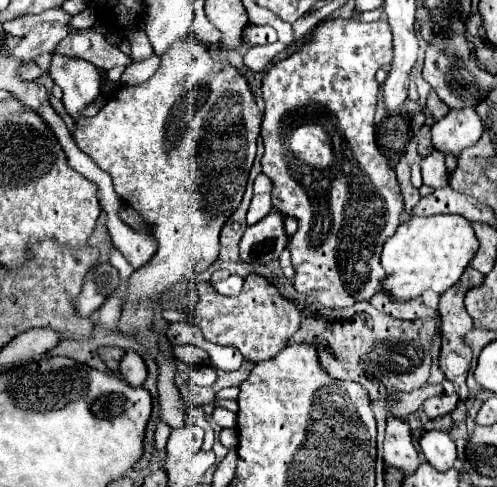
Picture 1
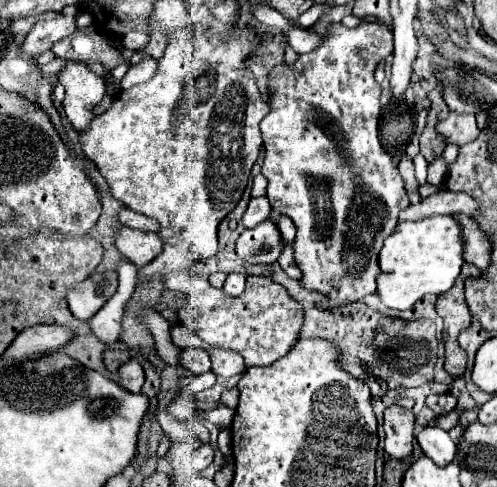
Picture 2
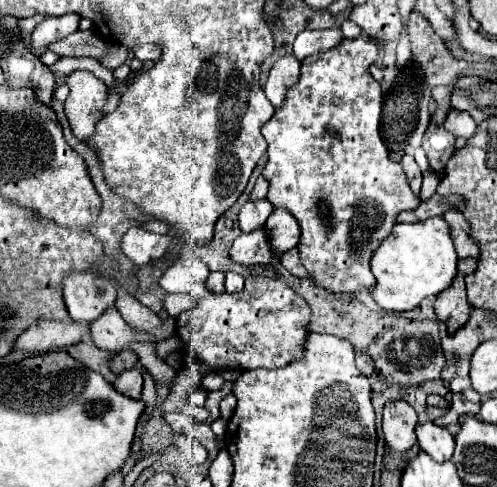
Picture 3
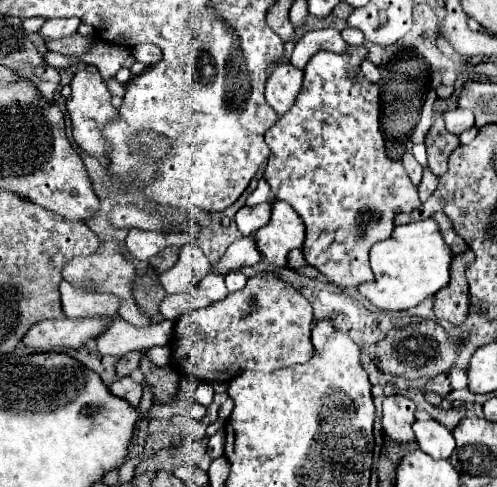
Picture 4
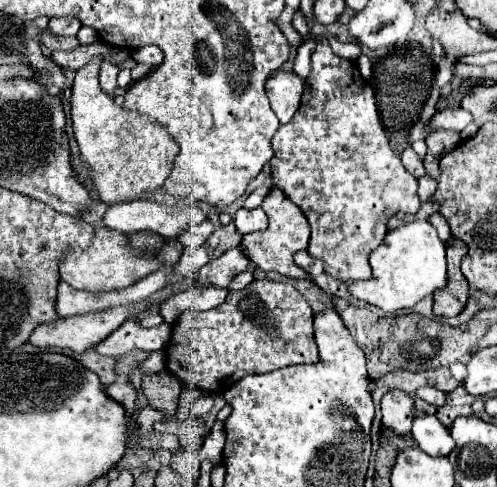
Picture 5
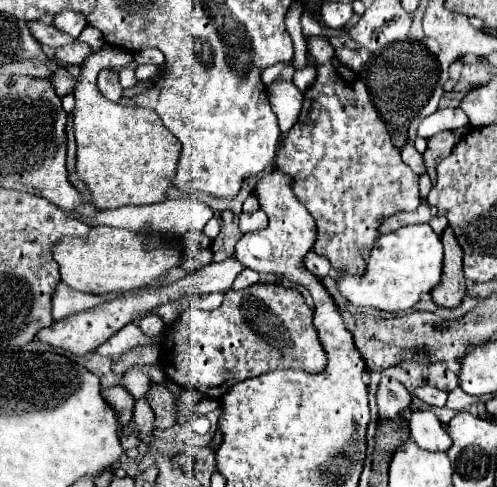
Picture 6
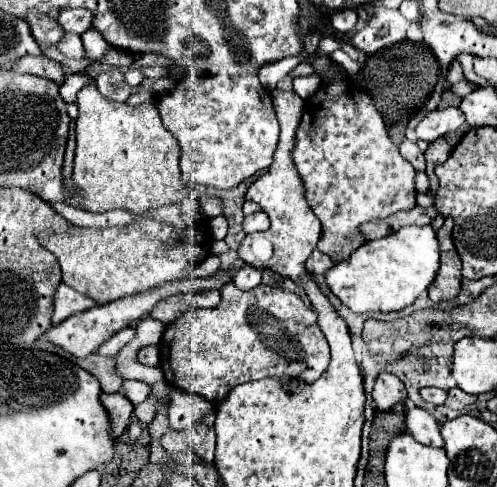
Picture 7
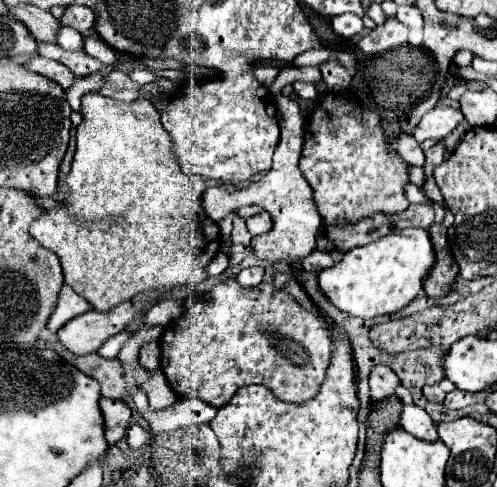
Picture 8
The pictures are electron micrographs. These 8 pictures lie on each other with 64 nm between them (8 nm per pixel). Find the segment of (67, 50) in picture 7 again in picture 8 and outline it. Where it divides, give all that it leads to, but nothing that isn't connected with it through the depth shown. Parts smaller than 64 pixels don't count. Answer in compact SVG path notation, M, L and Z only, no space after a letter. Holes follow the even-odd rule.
M60 24L58 36L56 36L56 44L62 46L64 50L80 50L84 46L84 38L74 28L68 28L68 26Z

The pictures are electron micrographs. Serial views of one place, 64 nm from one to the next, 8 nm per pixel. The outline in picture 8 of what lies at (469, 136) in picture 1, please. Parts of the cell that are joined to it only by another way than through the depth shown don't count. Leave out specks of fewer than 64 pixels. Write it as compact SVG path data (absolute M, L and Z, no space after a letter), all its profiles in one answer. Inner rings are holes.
M434 108L422 116L412 136L416 138L416 142L424 142L426 138L442 140L448 132L452 132L458 126L458 122L462 122L462 118L464 116L458 108Z

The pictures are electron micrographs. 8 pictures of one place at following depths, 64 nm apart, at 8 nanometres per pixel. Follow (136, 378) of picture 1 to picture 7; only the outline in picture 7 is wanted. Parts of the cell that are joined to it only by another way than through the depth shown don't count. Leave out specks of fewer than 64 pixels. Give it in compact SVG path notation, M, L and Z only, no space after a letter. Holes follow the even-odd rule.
M102 394L102 396L100 396L100 402L102 402L102 406L104 406L106 412L108 412L112 438L118 440L118 438L124 434L128 422L130 422L130 416L132 416L134 406L132 406L132 402L130 402L126 396L122 396L122 394L112 394L112 396Z

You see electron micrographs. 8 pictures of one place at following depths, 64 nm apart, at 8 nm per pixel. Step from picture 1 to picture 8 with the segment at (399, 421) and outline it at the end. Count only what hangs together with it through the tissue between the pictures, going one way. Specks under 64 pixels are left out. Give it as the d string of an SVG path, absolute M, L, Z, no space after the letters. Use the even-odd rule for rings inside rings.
M378 364L378 366L372 368L368 382L370 382L372 398L378 400L378 402L386 400L388 396L392 396L394 390L396 390L396 386L400 384L400 380L394 374L394 370L388 368L388 366L384 366L384 364Z

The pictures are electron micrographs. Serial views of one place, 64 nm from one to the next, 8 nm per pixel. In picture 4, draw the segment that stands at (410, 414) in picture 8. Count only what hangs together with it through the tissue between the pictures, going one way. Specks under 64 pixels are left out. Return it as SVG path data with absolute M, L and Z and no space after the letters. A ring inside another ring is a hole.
M416 420L412 428L422 452L430 454L434 460L450 458L456 444L452 432L446 426L436 420Z

